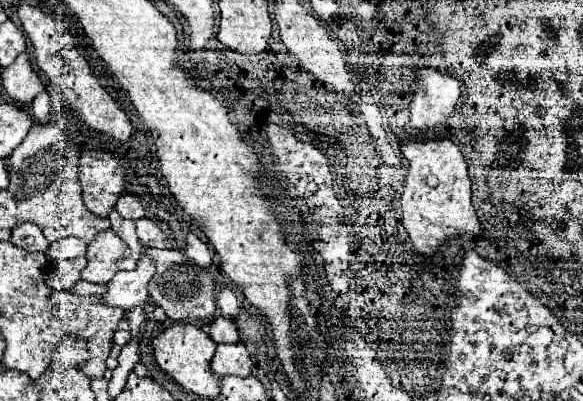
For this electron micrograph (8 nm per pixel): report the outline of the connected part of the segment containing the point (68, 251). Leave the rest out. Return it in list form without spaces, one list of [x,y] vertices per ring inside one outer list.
[[[76,237],[58,239],[56,243],[48,245],[48,257],[50,259],[74,259],[86,253],[86,243]]]

